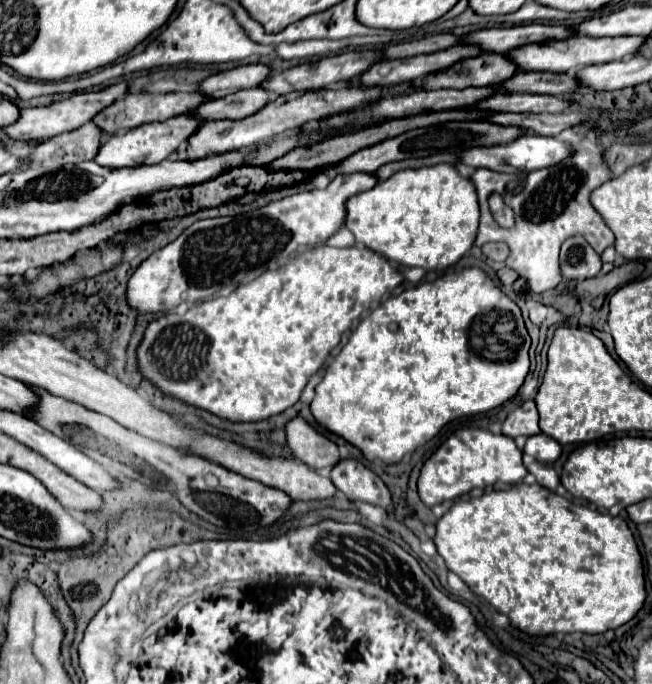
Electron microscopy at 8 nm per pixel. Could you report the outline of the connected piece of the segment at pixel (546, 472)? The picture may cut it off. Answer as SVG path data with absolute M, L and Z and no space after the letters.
M531 462L531 464L527 466L527 470L535 476L537 484L541 484L541 486L545 486L545 488L549 488L549 490L555 490L555 488L557 488L557 484L559 484L559 474L557 474L553 468L549 468L549 466L541 464L541 462Z

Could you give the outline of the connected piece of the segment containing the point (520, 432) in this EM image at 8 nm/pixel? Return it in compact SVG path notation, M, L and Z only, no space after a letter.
M529 400L513 410L503 422L503 434L517 438L517 436L535 436L539 434L539 414L535 402Z

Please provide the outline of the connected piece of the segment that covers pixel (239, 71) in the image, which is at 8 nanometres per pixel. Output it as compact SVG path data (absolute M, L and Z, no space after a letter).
M249 64L249 66L239 66L227 72L219 72L215 76L209 76L203 80L197 88L199 94L209 96L209 98L223 98L227 94L235 94L243 88L255 88L263 78L267 78L271 70L261 64Z

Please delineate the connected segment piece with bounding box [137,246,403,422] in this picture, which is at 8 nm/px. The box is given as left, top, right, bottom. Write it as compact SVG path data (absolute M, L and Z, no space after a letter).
M315 246L311 250L305 250L301 254L297 254L295 258L291 258L285 266L281 266L279 270L273 270L273 272L267 272L267 274L261 274L259 278L255 278L253 282L249 284L243 284L239 286L235 292L231 292L227 298L213 298L213 300L207 300L191 310L187 310L183 316L179 314L165 314L157 320L153 320L147 330L145 330L145 338L137 350L137 356L139 356L139 370L145 378L149 378L161 392L165 394L171 394L187 404L193 404L197 408L203 408L203 410L209 410L221 418L227 418L227 420L233 420L233 422L257 422L257 420L265 420L269 416L275 416L283 410L287 410L289 406L293 406L307 380L319 370L319 366L325 362L327 354L339 344L341 340L341 334L351 326L351 322L355 318L359 318L365 310L369 310L369 306L373 302L381 302L385 298L385 294L391 294L399 284L403 282L403 274L389 264L387 258L363 248L363 246L351 246L351 248L331 248L331 246Z

